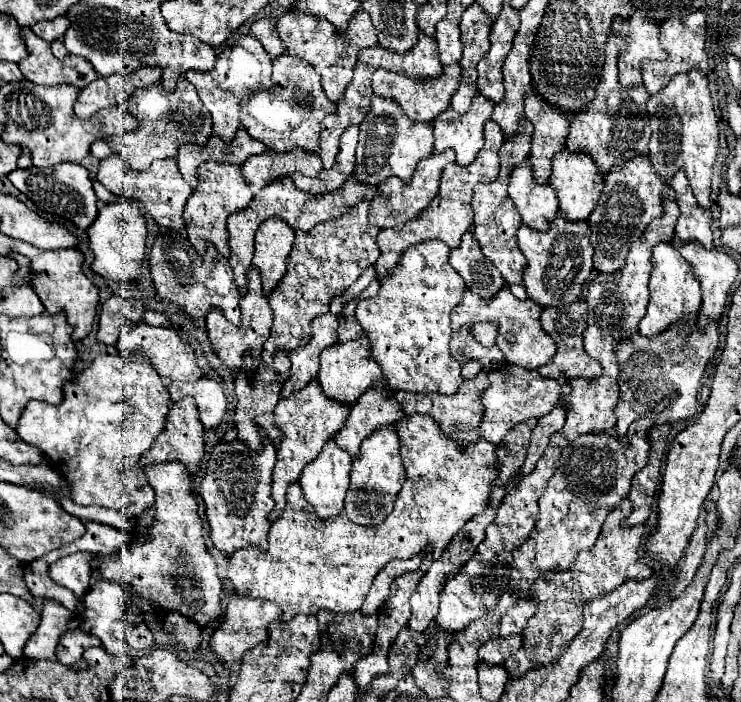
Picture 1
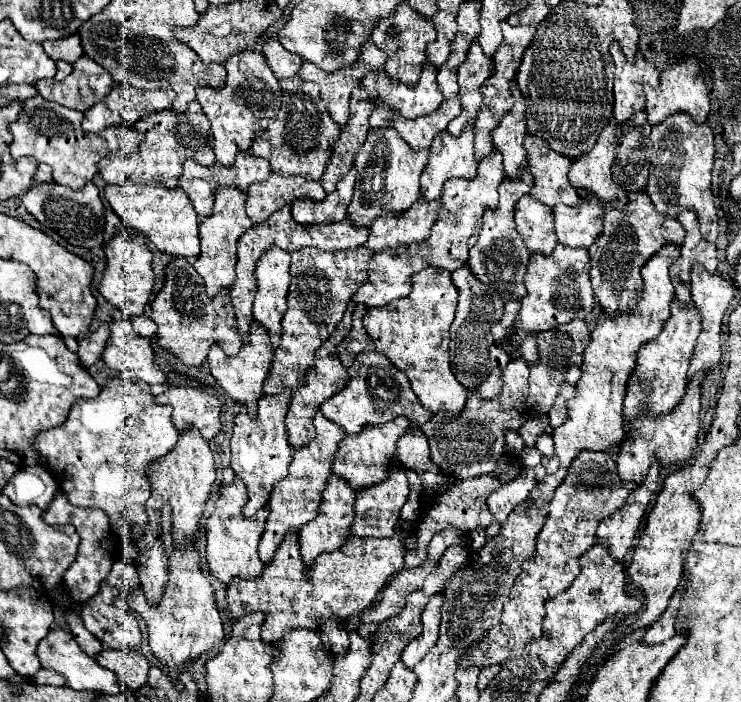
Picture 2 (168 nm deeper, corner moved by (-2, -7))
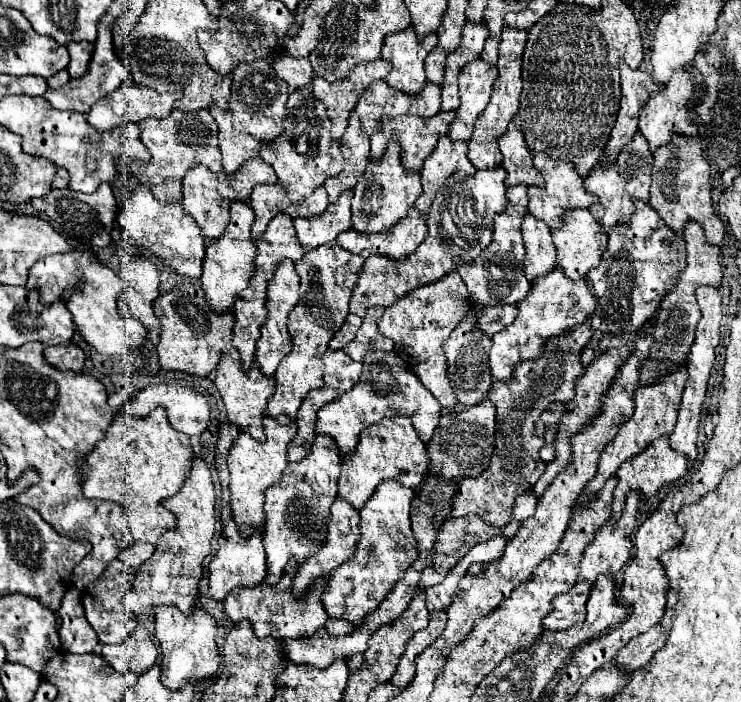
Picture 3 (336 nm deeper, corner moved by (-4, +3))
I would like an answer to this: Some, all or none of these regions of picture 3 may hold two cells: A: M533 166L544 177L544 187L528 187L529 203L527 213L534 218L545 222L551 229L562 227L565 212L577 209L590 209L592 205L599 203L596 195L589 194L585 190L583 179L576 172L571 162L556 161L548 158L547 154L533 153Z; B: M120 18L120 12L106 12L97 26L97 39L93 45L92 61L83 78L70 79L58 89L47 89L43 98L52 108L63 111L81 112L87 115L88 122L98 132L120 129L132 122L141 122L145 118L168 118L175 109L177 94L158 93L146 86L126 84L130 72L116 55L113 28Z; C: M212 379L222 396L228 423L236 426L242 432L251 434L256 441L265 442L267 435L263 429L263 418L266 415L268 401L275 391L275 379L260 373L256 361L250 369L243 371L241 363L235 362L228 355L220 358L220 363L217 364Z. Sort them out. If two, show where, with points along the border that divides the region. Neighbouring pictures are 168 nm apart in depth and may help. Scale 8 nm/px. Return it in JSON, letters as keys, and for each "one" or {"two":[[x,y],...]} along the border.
{"A":"one","B":{"two":[[125,84],[122,83],[111,93],[102,97],[87,114]]},"C":"one"}

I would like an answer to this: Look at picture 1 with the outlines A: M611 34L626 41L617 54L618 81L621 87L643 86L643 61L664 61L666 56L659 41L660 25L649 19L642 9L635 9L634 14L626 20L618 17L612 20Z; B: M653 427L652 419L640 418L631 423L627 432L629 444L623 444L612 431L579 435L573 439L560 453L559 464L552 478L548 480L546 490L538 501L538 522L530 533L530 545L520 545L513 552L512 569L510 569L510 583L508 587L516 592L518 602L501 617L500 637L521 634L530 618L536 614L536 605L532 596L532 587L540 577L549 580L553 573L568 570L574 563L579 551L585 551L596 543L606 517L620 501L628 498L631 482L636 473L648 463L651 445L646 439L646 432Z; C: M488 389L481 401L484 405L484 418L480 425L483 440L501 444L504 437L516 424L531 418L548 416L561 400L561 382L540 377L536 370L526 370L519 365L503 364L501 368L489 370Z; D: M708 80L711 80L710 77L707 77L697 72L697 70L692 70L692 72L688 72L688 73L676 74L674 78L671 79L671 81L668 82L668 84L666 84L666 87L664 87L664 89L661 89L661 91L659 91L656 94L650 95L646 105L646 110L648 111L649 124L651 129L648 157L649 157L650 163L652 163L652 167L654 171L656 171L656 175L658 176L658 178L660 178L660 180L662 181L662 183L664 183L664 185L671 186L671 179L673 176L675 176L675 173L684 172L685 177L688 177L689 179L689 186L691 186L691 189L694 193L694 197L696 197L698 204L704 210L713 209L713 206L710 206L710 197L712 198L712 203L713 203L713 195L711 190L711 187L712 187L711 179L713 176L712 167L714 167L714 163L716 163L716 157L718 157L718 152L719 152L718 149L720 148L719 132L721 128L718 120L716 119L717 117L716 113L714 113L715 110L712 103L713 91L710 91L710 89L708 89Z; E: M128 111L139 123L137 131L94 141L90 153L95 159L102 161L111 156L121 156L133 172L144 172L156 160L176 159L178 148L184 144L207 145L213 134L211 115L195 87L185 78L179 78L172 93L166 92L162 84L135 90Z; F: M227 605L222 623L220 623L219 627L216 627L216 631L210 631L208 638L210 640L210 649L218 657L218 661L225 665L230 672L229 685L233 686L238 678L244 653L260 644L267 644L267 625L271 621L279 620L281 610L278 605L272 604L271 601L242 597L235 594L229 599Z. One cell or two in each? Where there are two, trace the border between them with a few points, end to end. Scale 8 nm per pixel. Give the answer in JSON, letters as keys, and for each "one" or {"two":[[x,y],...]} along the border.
{"A":"one","B":"one","C":"one","D":"one","E":"one","F":"one"}

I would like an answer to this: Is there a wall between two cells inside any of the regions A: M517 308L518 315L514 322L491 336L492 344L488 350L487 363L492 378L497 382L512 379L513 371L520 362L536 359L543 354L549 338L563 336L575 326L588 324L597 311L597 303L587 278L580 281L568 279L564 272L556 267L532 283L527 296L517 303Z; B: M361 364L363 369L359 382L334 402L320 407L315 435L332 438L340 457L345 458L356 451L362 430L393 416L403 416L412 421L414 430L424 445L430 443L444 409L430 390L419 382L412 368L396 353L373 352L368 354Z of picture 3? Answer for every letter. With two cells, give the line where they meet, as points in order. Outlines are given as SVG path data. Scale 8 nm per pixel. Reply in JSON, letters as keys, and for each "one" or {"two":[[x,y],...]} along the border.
{"A":"one","B":"one"}

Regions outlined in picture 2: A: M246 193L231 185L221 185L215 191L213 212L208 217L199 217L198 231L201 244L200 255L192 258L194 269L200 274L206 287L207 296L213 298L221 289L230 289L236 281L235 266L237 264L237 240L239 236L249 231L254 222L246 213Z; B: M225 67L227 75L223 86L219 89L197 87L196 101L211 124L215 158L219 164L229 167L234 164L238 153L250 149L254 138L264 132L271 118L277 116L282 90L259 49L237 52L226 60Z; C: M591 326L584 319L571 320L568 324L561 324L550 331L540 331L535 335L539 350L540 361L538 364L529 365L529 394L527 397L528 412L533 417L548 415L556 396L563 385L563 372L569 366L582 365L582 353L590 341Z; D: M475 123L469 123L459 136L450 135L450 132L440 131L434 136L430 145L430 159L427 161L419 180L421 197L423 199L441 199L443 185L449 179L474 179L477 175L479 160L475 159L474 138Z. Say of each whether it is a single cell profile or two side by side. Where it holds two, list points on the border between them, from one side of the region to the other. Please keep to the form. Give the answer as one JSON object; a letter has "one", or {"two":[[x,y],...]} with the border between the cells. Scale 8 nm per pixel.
{"A":"one","B":"one","C":"one","D":"one"}

